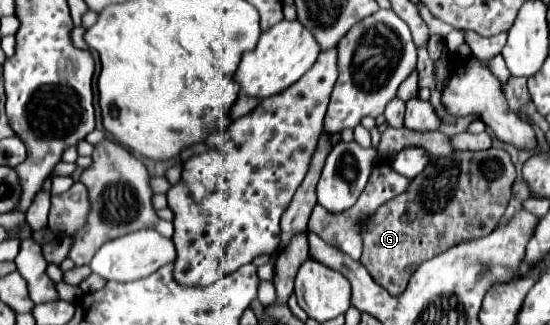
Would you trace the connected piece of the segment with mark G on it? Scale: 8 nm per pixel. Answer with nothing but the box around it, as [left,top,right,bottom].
[360,127,516,295]

